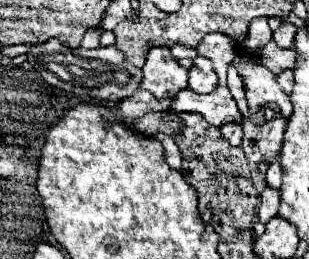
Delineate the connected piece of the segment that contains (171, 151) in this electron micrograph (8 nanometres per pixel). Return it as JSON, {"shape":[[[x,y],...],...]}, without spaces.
{"shape":[[[156,133],[154,137],[156,137],[156,139],[162,143],[162,147],[164,147],[166,163],[168,163],[172,169],[178,169],[178,171],[180,171],[182,155],[180,155],[180,149],[178,149],[178,145],[174,143],[174,139],[172,139],[172,137],[168,137],[168,135],[164,135],[164,133]]]}

